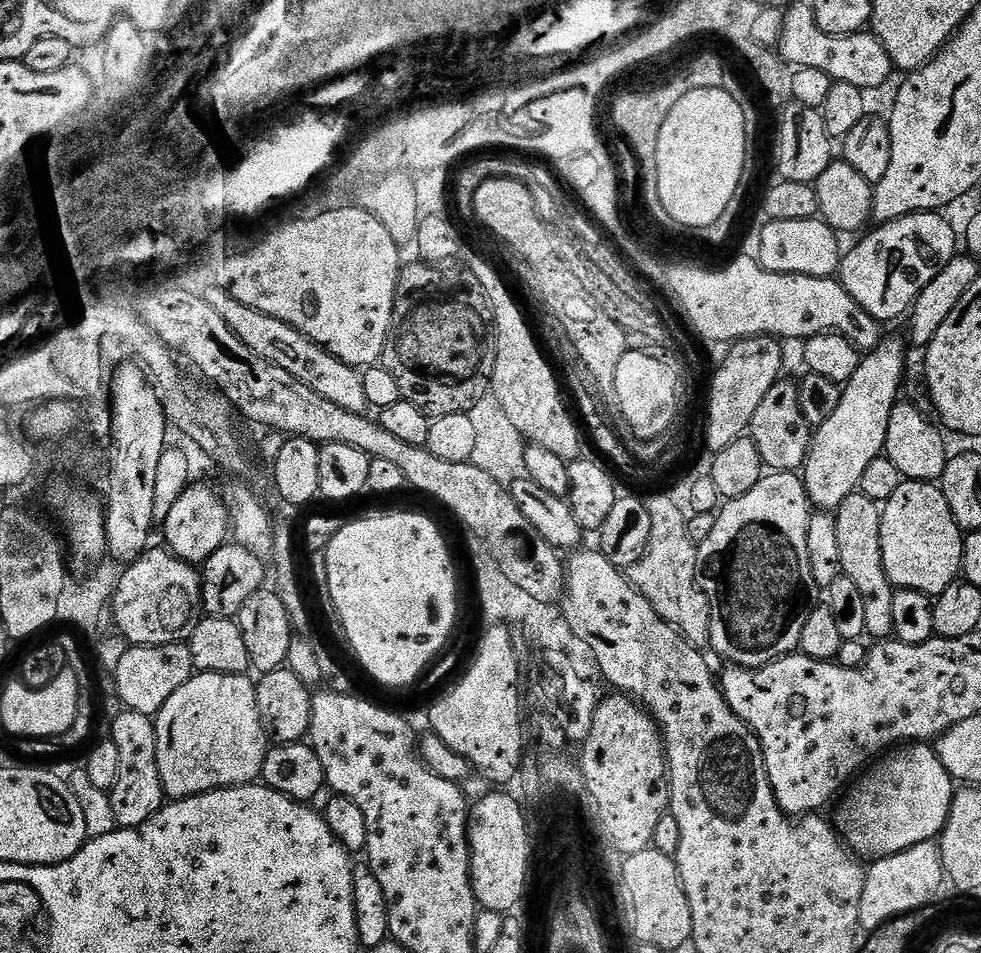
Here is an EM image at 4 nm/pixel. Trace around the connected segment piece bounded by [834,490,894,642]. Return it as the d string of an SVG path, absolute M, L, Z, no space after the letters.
M857 490L850 493L834 512L838 530L840 571L846 578L850 578L850 582L854 582L854 587L862 594L866 613L866 633L869 637L873 636L871 639L876 642L889 639L894 626L894 589L882 566L881 511L881 505L877 501L866 498L863 492Z

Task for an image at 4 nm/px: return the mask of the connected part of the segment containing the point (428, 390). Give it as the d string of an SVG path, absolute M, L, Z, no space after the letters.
M432 262L405 263L400 269L392 328L384 343L382 366L394 374L401 397L422 409L430 418L469 413L483 395L490 392L496 356L492 309L474 274L467 270L437 266Z

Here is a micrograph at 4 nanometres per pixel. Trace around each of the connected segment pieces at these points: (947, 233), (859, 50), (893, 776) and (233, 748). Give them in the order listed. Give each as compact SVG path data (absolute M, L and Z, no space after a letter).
M915 212L891 220L873 227L873 232L857 248L852 248L849 252L847 249L843 253L838 279L850 294L850 298L854 298L854 302L858 302L858 306L866 310L866 314L881 322L896 320L900 315L901 319L911 309L922 289L930 286L930 282L934 282L934 278L938 278L940 271L958 255L957 229L955 232L951 222L943 220L942 217L940 212Z
M811 3L791 4L787 5L784 12L778 52L784 55L786 63L792 64L793 69L822 70L822 74L826 74L833 82L850 82L850 86L865 90L882 88L889 83L887 80L894 75L892 59L876 35L865 30L849 36L831 36L818 26Z
M912 742L907 746L897 747L876 763L878 764L860 782L855 781L847 789L848 794L837 808L834 818L832 817L833 825L841 832L849 849L859 859L869 861L910 850L910 846L918 846L927 840L935 841L946 826L954 795L951 774L946 766L942 766L935 747L927 743Z
M213 672L194 674L183 686L174 690L174 694L170 694L166 706L156 713L158 774L162 778L165 797L185 800L188 796L254 784L261 779L270 737L260 717L256 686L253 677L250 677L248 674L235 676Z

